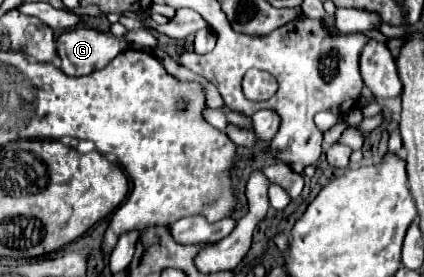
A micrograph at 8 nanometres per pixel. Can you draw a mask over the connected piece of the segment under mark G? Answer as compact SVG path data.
M89 28L67 30L57 40L57 54L67 76L87 76L97 68L105 68L105 64L127 48L125 40Z

